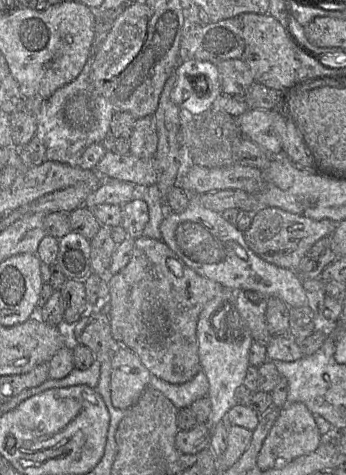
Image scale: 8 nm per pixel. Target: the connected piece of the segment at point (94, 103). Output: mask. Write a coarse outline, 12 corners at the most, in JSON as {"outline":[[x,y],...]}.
{"outline":[[78,77],[44,100],[35,137],[46,160],[79,166],[115,107],[91,84]]}

